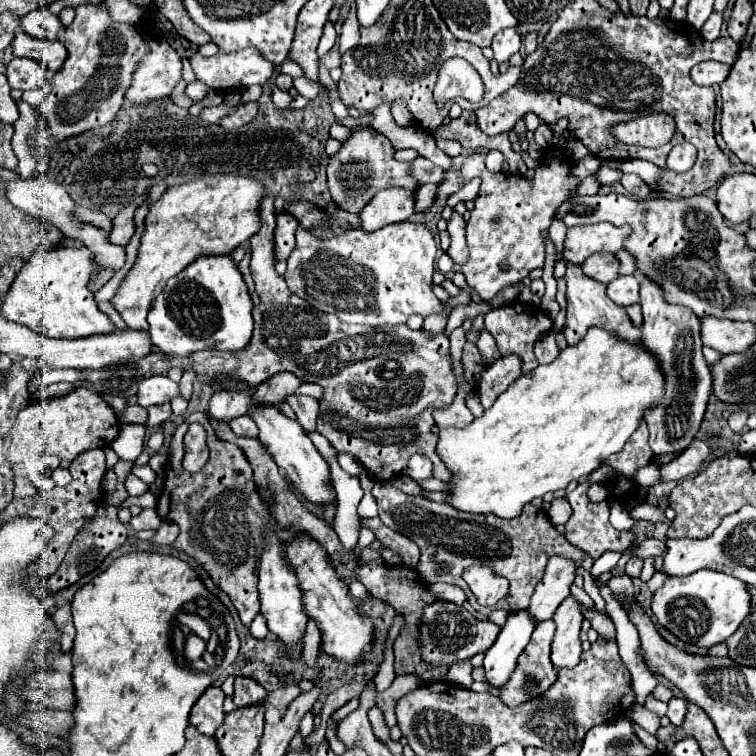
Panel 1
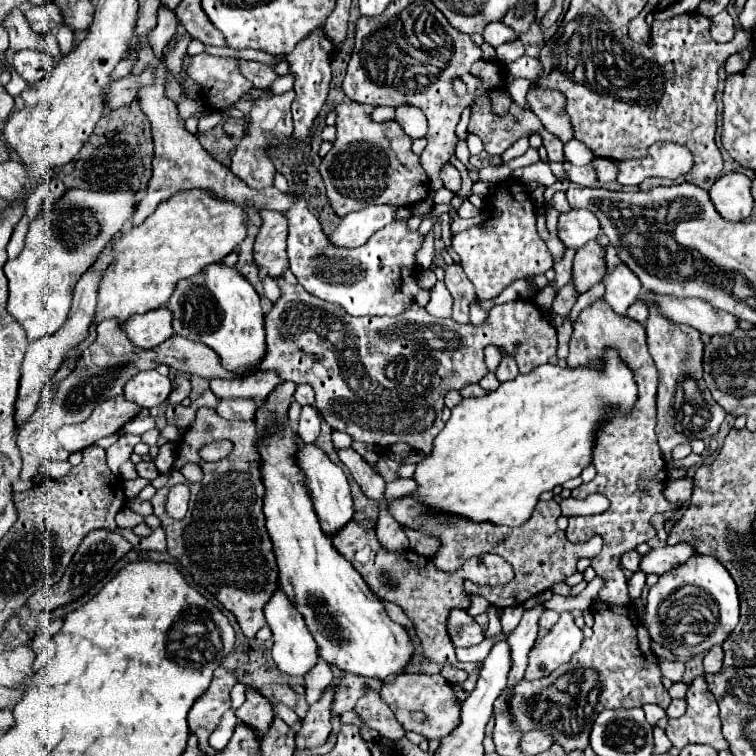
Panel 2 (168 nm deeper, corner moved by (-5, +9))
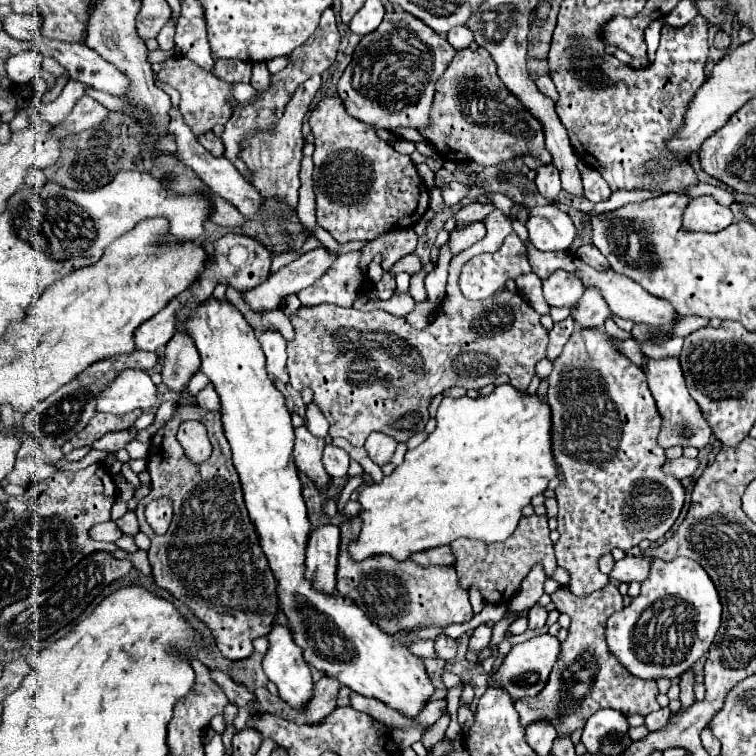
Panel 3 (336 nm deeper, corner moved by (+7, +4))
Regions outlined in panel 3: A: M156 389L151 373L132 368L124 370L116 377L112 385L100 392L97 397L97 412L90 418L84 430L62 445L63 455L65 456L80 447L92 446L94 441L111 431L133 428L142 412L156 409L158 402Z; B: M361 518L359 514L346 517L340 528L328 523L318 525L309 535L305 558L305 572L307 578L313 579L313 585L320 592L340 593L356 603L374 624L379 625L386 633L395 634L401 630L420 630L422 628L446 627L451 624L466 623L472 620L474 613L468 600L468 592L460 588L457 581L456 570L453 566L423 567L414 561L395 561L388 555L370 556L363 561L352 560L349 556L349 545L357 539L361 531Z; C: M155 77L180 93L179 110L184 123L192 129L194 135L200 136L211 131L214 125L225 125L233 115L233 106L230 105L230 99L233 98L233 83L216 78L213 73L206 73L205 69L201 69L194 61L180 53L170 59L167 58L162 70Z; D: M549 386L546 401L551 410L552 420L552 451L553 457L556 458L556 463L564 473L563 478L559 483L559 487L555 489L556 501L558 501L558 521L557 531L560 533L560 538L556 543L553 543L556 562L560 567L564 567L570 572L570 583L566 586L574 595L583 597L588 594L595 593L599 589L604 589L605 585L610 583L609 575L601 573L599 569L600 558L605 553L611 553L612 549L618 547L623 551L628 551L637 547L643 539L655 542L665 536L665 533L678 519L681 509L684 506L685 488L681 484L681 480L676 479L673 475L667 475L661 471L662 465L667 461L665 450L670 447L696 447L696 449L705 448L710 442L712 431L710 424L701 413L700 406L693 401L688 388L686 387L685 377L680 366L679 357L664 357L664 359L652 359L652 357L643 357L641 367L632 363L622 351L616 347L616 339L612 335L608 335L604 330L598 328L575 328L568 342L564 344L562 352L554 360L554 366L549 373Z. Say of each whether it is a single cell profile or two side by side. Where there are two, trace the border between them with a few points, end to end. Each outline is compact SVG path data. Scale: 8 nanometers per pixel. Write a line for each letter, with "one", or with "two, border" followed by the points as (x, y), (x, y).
A: two, border (143, 411), (136, 408), (123, 414), (97, 412)
B: two, border (340, 528), (335, 570), (336, 590)
C: one
D: two, border (642, 367), (647, 386), (661, 420), (656, 441), (665, 449)

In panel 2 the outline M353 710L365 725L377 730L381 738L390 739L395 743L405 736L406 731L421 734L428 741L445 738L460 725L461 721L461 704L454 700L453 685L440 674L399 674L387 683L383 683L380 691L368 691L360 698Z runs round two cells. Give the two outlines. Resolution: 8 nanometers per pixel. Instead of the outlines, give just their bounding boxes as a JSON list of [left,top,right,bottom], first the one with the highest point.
[[379,674,461,741],[353,691,406,743]]

